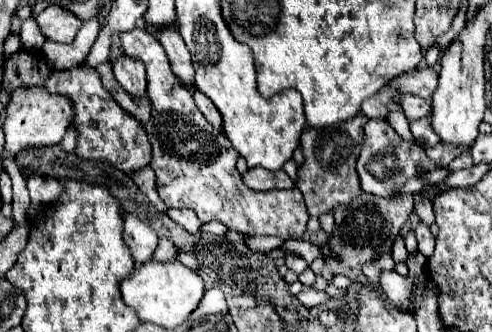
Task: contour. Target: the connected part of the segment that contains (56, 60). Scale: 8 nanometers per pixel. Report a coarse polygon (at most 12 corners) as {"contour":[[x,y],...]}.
{"contour":[[88,19],[74,43],[46,39],[42,53],[52,67],[70,69],[86,61],[98,35]]}

